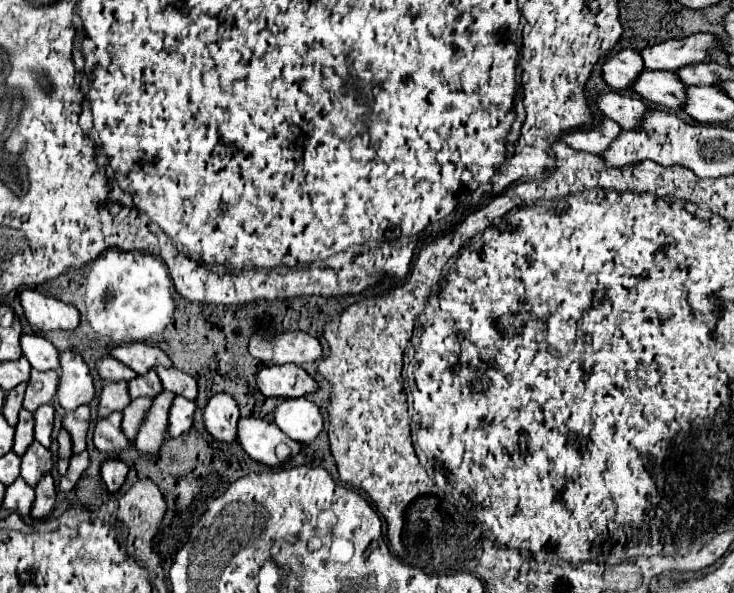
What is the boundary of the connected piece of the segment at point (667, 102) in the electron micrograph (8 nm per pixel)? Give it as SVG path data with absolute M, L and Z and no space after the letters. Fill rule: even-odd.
M643 70L641 76L633 82L633 90L641 100L663 106L663 108L681 108L685 102L685 84L677 80L673 72L649 72Z

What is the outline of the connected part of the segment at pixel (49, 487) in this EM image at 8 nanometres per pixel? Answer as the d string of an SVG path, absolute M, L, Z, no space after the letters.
M45 474L37 484L35 484L35 502L31 508L31 518L39 520L45 518L55 506L55 486L51 474Z

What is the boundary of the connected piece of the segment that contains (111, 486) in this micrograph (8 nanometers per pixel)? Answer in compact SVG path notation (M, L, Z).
M117 458L107 460L101 466L101 478L107 484L107 490L109 492L117 492L123 486L123 482L125 482L127 472L129 472L129 468L121 460L117 460Z

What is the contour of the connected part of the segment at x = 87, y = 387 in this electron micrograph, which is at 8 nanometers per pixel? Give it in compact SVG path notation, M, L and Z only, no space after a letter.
M71 350L59 352L59 388L57 400L65 410L73 410L81 404L89 404L95 396L93 380L87 364Z

